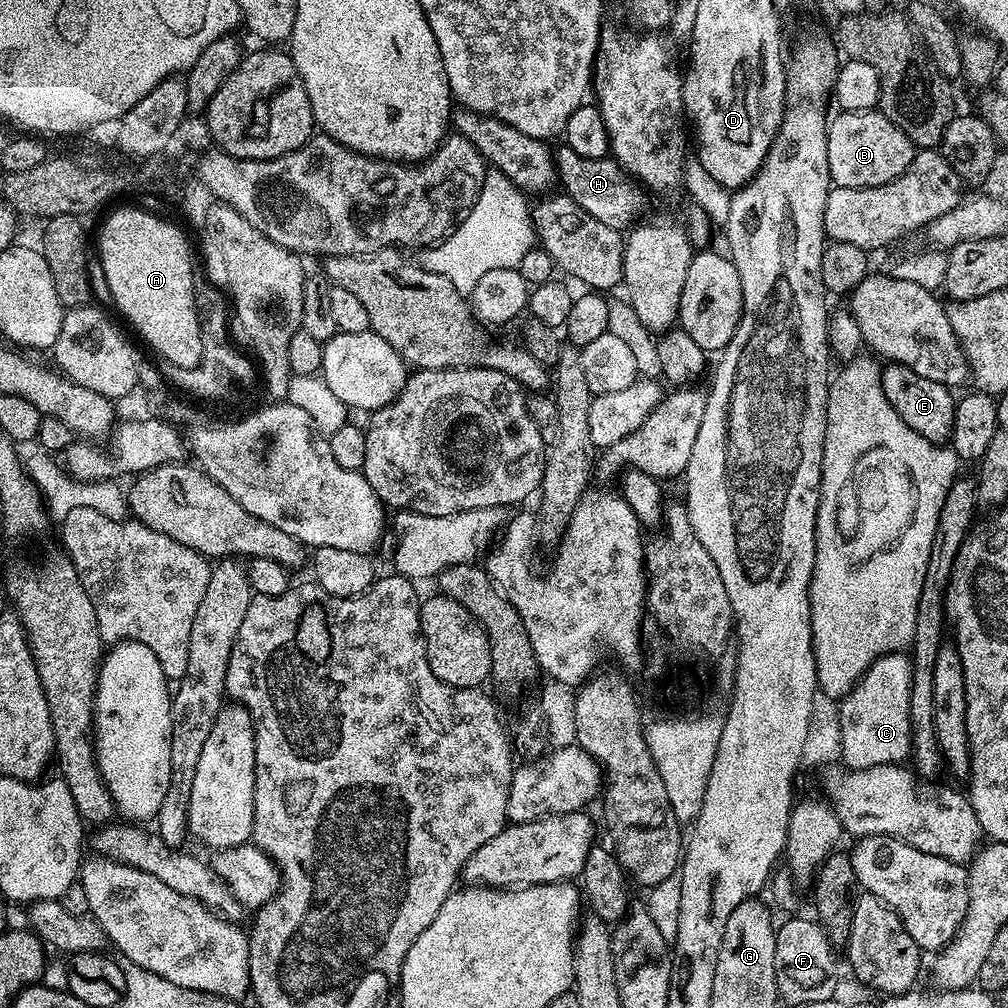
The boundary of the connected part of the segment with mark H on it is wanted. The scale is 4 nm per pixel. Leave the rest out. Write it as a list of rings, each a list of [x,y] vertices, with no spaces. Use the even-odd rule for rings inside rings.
[[[567,146],[555,149],[556,171],[559,183],[564,184],[563,191],[586,214],[598,218],[605,226],[628,230],[641,219],[644,212],[644,196],[646,192],[633,177],[629,176],[615,160],[605,158],[595,160],[594,158],[582,158],[582,154],[574,154]],[[640,216],[640,217],[639,217]]]

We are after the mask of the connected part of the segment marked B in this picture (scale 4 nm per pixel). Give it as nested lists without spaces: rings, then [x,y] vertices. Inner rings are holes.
[[[840,110],[836,114],[836,117],[831,117],[828,120],[828,173],[835,187],[869,188],[870,186],[882,186],[886,182],[898,178],[910,166],[910,162],[918,151],[916,145],[881,111],[846,112]]]

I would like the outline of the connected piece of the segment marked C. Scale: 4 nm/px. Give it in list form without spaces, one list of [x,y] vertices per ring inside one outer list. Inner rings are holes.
[[[893,654],[877,656],[872,665],[864,672],[848,695],[839,701],[841,750],[843,763],[849,769],[876,767],[879,764],[903,765],[907,756],[913,755],[911,726],[911,682],[912,661],[907,655]]]

